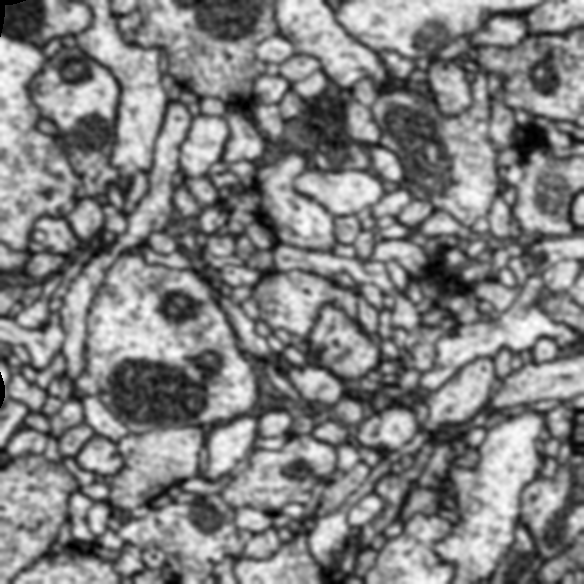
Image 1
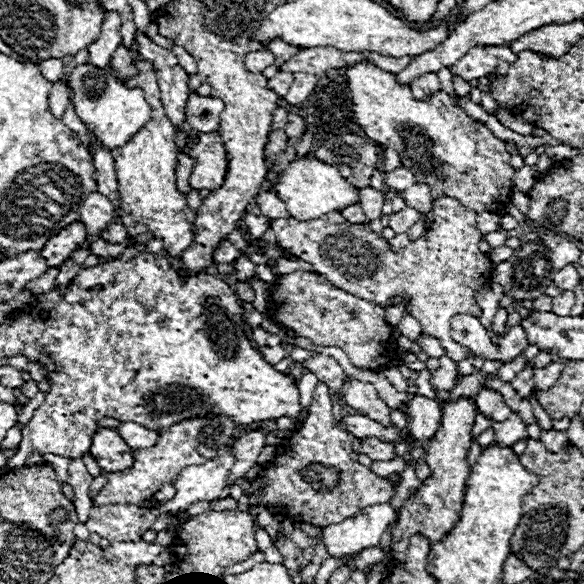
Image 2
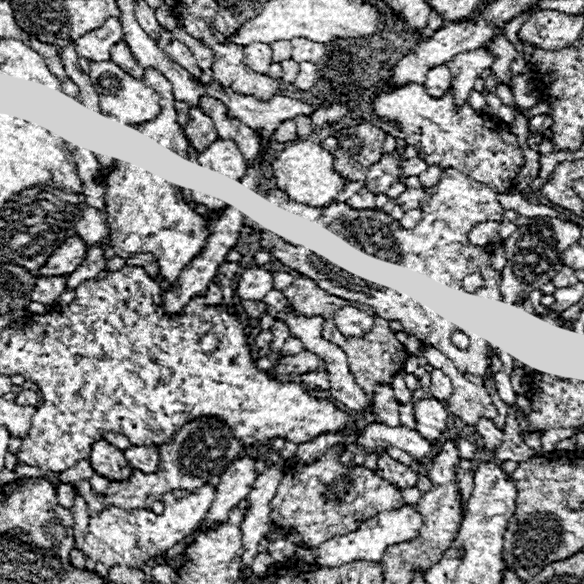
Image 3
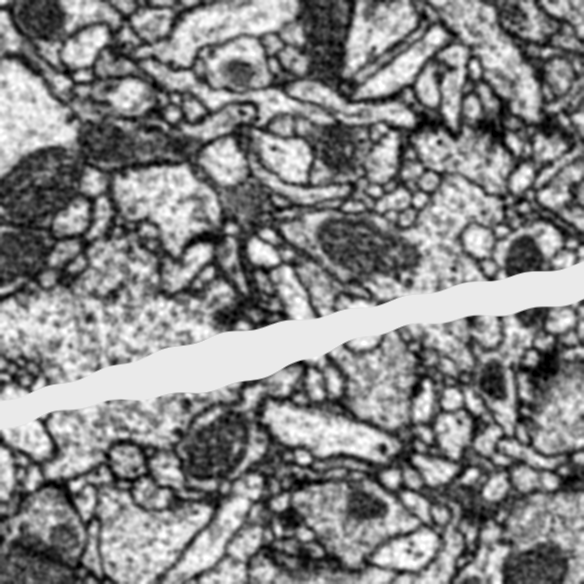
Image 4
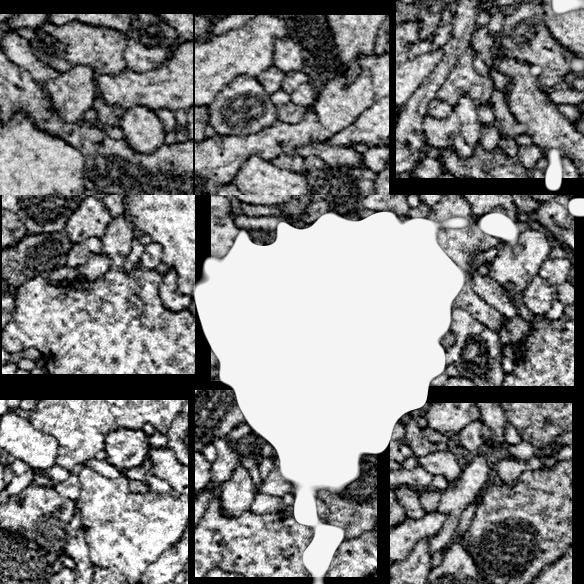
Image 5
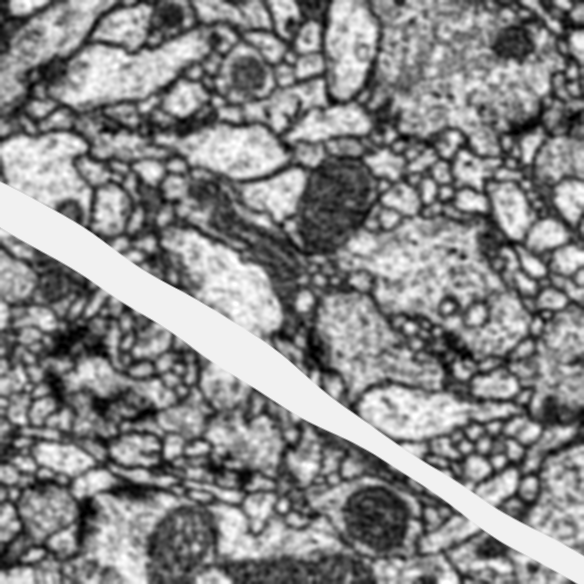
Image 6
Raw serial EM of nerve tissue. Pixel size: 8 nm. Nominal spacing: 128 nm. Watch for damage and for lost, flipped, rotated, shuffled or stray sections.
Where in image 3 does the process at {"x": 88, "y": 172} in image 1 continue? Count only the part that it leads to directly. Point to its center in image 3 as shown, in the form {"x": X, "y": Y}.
{"x": 123, "y": 100}

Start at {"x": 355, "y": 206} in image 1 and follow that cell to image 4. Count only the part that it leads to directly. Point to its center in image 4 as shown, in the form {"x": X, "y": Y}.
{"x": 289, "y": 159}

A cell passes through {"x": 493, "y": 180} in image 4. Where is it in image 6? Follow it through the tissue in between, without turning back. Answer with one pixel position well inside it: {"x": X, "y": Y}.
{"x": 511, "y": 208}

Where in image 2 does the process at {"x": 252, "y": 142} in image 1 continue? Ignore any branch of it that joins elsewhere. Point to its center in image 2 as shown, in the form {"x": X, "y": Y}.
{"x": 277, "y": 142}

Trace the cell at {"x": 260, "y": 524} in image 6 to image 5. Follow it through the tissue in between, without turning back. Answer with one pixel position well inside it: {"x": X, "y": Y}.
{"x": 237, "y": 497}

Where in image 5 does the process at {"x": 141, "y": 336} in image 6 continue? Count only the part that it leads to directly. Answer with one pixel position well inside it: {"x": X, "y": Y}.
{"x": 168, "y": 292}

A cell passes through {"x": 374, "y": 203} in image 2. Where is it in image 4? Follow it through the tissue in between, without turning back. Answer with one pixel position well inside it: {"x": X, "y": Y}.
{"x": 383, "y": 164}

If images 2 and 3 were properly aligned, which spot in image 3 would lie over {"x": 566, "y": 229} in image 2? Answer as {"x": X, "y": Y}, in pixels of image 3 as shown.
{"x": 574, "y": 208}

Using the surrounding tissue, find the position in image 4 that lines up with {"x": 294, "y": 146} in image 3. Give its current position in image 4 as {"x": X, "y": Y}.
{"x": 286, "y": 139}

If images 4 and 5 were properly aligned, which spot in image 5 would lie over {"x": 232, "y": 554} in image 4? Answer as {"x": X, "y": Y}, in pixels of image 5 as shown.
{"x": 214, "y": 525}

